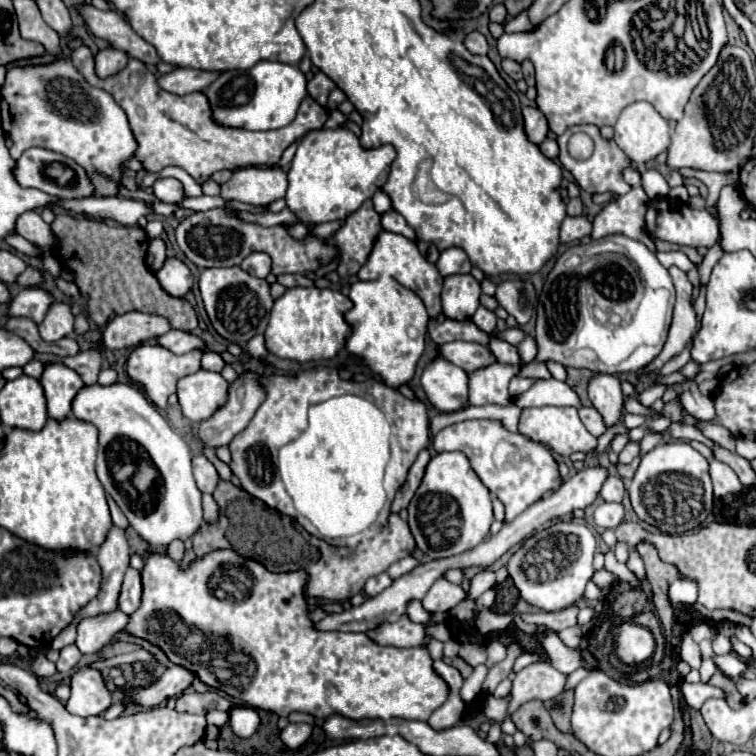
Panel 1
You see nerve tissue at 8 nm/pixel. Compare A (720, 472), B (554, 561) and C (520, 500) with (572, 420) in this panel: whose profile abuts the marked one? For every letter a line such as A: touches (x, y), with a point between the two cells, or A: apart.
A: apart
B: apart
C: touches (534, 440)

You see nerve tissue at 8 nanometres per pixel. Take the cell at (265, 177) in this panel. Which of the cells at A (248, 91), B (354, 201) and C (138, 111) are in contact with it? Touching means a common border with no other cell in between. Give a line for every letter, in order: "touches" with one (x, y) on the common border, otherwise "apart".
A: apart
B: touches (288, 184)
C: touches (251, 165)

